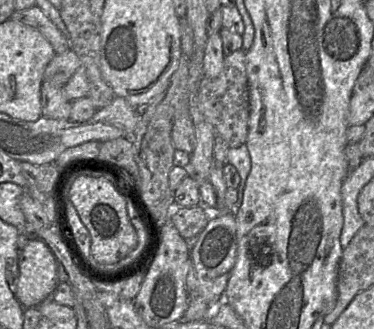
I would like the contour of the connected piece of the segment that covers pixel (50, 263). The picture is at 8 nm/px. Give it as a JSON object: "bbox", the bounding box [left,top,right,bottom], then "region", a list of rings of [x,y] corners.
{"bbox":[16,238,59,308],"region":[[[37,238],[18,250],[18,269],[16,298],[24,308],[42,304],[46,294],[59,283],[57,260],[47,244]]]}

